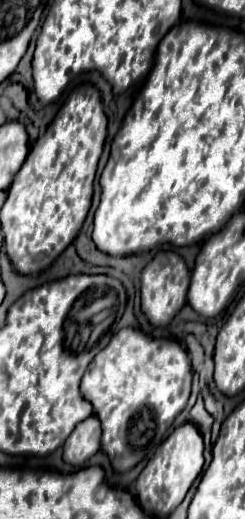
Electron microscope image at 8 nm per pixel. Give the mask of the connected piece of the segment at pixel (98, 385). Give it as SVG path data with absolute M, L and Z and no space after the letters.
M133 327L119 329L109 339L109 343L95 355L95 359L89 363L83 375L81 391L91 401L95 415L101 419L101 427L103 427L101 449L109 455L115 471L129 471L141 459L149 459L155 453L157 445L169 433L173 419L187 405L187 399L191 393L191 377L193 377L191 361L181 343L173 339L155 339Z

